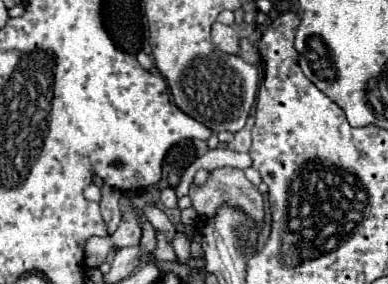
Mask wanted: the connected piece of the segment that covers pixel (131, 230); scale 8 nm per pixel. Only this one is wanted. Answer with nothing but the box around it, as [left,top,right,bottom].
[111,220,141,248]

